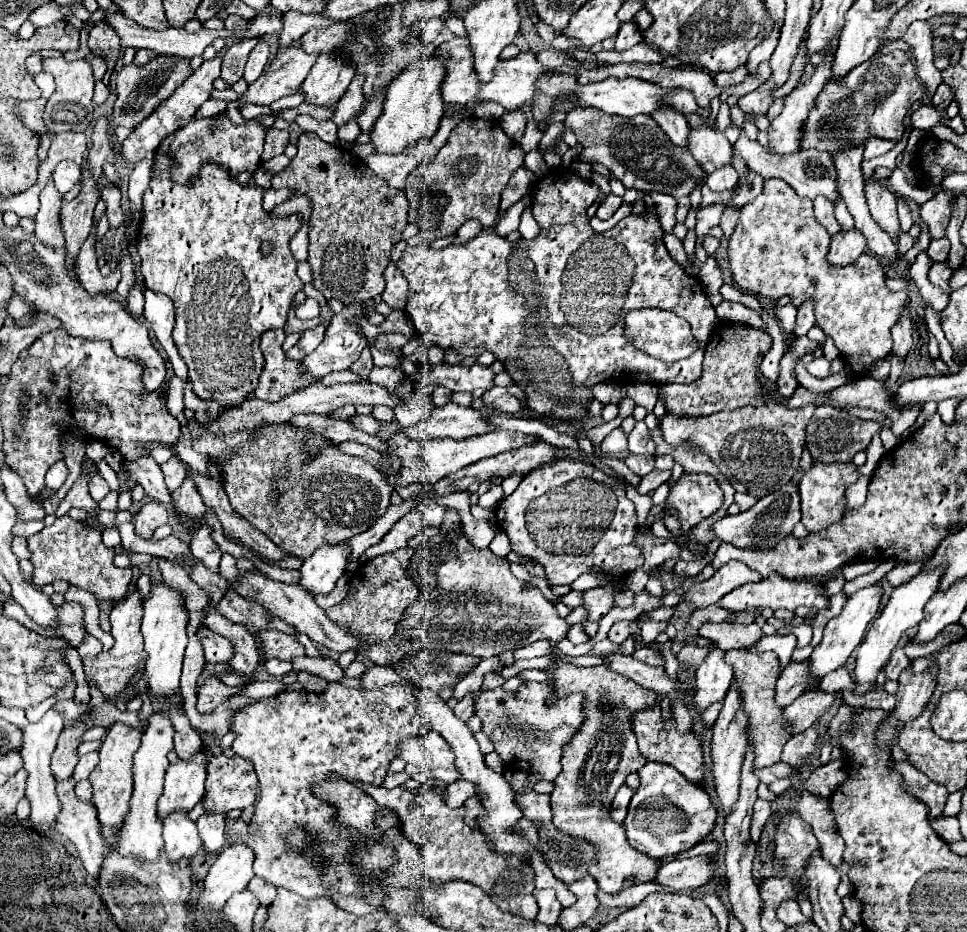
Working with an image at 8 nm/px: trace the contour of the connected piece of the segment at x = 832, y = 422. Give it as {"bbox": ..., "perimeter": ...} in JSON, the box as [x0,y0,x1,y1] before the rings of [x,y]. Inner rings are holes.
{"bbox":[805,404,881,462],"perimeter":[[[827,404],[817,406],[815,414],[811,416],[807,428],[805,428],[805,436],[807,436],[807,448],[813,456],[813,460],[817,462],[851,462],[853,456],[861,450],[865,450],[871,442],[871,438],[881,430],[881,424],[875,420],[861,420],[851,416],[845,410],[835,410]]]}

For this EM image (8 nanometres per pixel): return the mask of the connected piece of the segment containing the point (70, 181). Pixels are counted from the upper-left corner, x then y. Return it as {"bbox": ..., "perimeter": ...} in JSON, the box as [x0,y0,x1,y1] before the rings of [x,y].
{"bbox":[53,160,81,194],"perimeter":[[[71,160],[59,162],[55,172],[53,172],[53,180],[55,180],[55,188],[61,194],[65,194],[81,180],[81,168],[75,162],[71,162]]]}

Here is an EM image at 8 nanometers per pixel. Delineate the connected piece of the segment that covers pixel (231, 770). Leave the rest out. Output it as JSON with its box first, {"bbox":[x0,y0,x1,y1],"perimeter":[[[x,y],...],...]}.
{"bbox":[205,754,259,812],"perimeter":[[[223,754],[211,756],[209,768],[207,768],[207,782],[205,782],[205,810],[229,812],[235,808],[249,808],[255,802],[257,782],[259,780],[251,760],[245,760],[241,756],[227,758]]]}

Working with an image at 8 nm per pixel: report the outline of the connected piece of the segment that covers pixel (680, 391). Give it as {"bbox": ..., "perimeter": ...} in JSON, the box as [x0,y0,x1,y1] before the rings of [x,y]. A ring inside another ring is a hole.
{"bbox":[659,322,779,416],"perimeter":[[[719,322],[705,348],[703,376],[693,384],[665,384],[659,388],[659,397],[665,398],[669,412],[679,416],[709,416],[721,410],[737,410],[747,404],[757,404],[759,394],[767,392],[779,400],[779,392],[765,390],[757,380],[757,358],[771,348],[771,336],[763,330],[739,322]]]}

